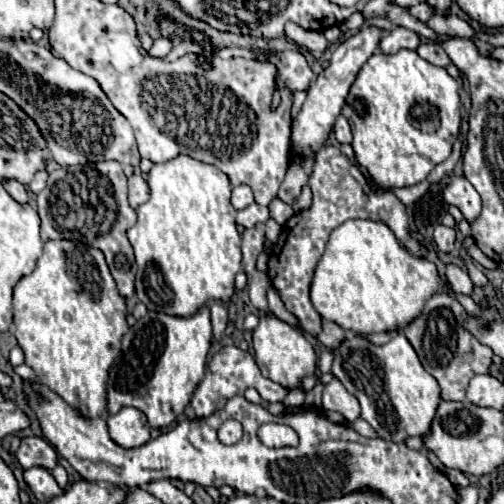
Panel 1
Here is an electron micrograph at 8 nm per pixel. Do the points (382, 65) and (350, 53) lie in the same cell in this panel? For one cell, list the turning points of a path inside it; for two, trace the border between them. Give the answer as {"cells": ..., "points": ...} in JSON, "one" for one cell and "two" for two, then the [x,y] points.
{"cells":"two","points":[[341,115],[350,88],[358,77],[359,71],[368,61],[368,58],[378,51]]}

